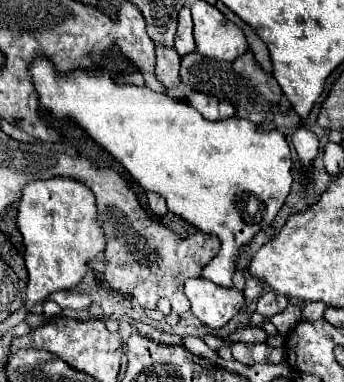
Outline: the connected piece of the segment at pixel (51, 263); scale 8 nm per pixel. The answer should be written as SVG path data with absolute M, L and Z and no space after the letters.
M48 178L30 182L22 188L18 204L18 228L26 246L28 288L26 306L46 302L46 296L58 290L74 288L86 274L88 262L106 246L106 236L98 224L96 196L86 184L74 178Z

